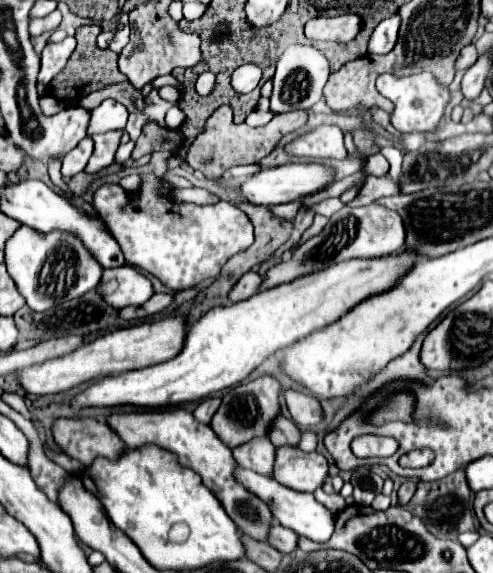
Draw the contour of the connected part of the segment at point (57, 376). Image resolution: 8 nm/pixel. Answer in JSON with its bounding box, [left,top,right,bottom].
[16,318,184,394]

